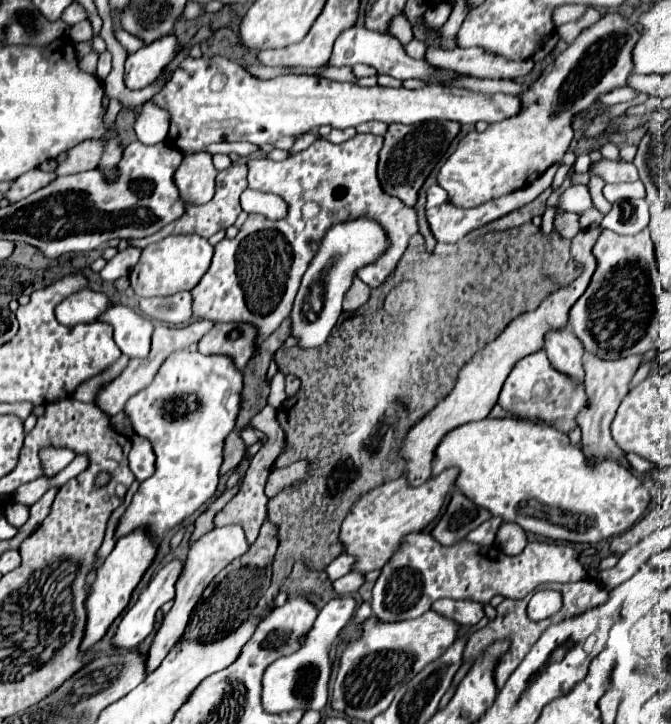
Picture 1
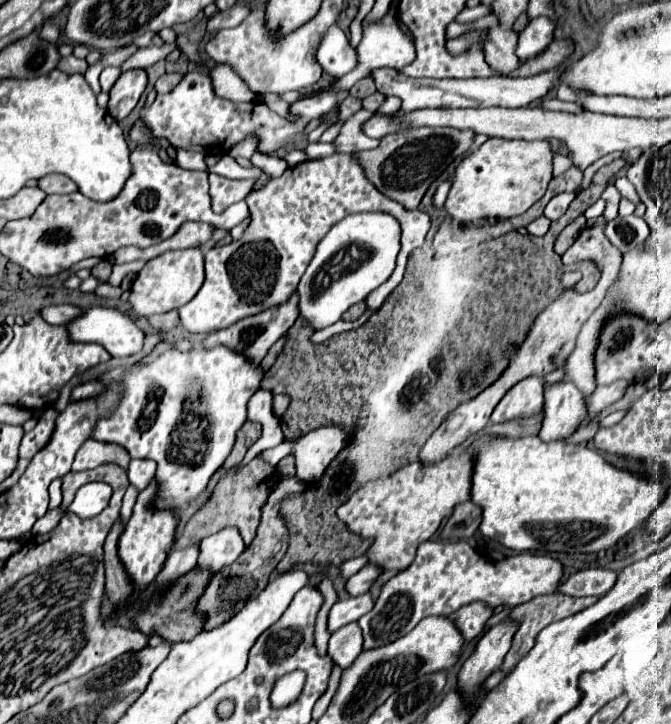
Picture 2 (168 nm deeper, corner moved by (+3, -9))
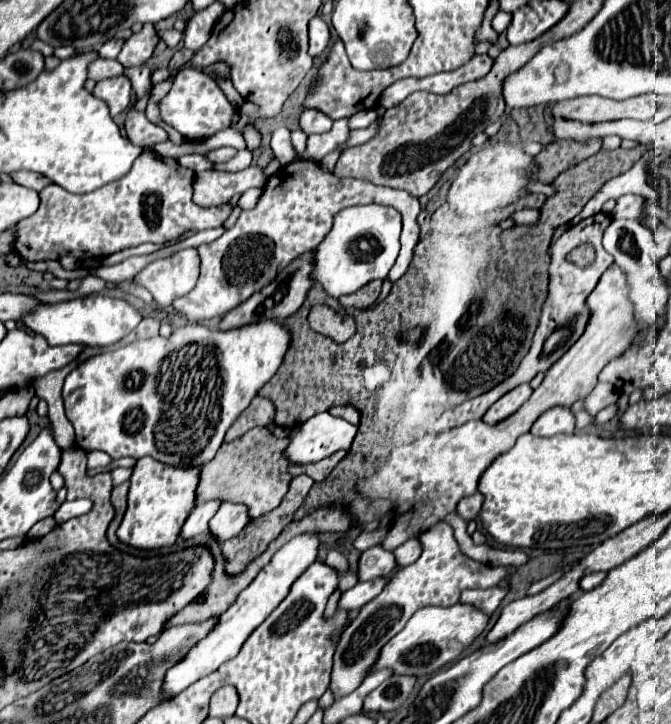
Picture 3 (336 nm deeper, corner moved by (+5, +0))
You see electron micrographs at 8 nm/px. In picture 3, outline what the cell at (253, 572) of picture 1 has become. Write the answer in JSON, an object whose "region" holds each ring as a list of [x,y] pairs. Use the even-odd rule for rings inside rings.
{"region":[[[301,474],[301,476],[293,478],[291,484],[289,484],[289,492],[285,494],[285,498],[281,500],[281,504],[279,504],[277,508],[273,508],[269,514],[265,514],[265,516],[261,516],[261,518],[251,520],[251,522],[241,530],[241,534],[237,534],[235,538],[227,540],[227,542],[221,546],[223,556],[225,556],[225,560],[227,560],[225,570],[227,570],[229,576],[233,576],[233,574],[241,574],[241,572],[249,566],[249,562],[251,562],[253,558],[261,556],[261,554],[267,550],[269,542],[273,542],[273,538],[277,538],[277,534],[281,534],[281,530],[293,520],[295,510],[301,506],[301,502],[305,500],[307,492],[311,490],[311,486],[313,486],[313,480],[311,480],[307,474]]]}

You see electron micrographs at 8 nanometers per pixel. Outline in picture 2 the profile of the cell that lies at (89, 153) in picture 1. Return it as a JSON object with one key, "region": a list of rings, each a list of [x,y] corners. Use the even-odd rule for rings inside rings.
{"region":[[[47,175],[47,177],[41,177],[37,181],[37,187],[43,189],[47,195],[53,195],[53,193],[73,193],[75,191],[75,185],[65,175]]]}

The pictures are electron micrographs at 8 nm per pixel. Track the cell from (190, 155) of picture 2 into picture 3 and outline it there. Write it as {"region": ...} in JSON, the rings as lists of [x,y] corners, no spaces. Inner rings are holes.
{"region":[[[133,108],[125,118],[125,130],[127,130],[129,140],[137,146],[143,146],[143,144],[151,146],[151,144],[159,144],[159,142],[169,140],[167,132],[161,126],[155,126],[153,122],[149,122],[145,118],[143,112],[135,112]]]}

